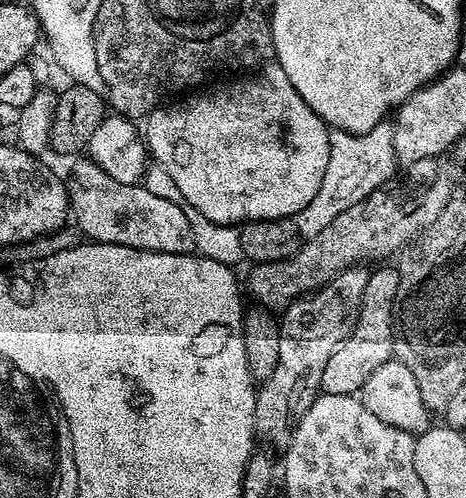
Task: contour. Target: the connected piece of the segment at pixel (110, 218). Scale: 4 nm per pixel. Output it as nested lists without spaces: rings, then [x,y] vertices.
[[[89,157],[75,162],[79,161],[71,167],[71,179],[66,180],[67,198],[73,223],[75,219],[88,240],[157,253],[190,255],[195,251],[193,229],[189,229],[189,221],[180,204],[165,201],[141,185],[113,181],[113,177]]]

